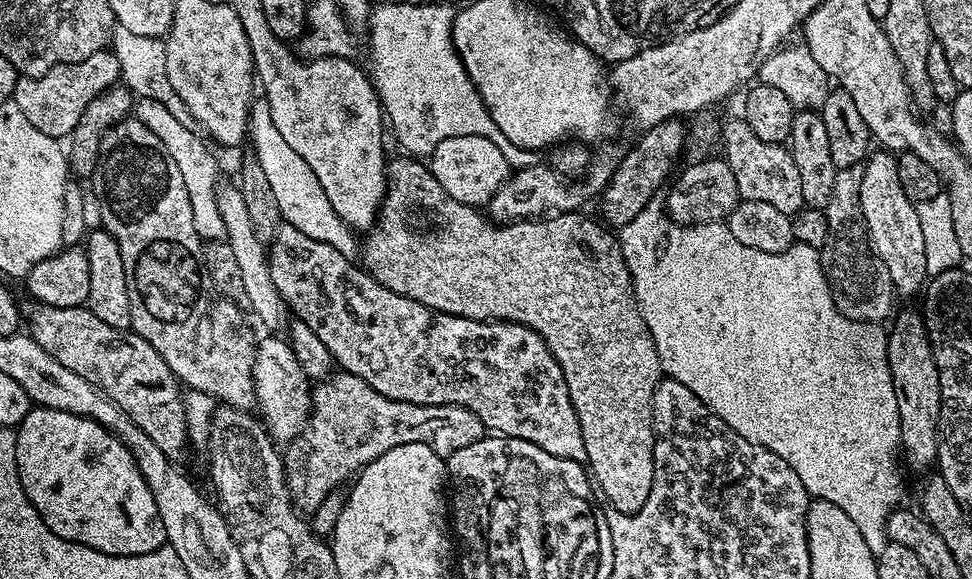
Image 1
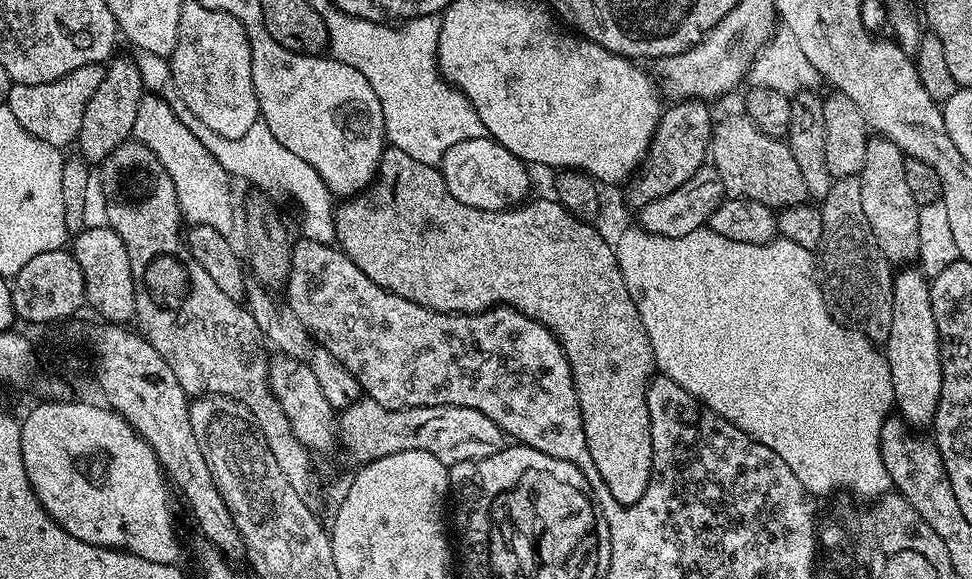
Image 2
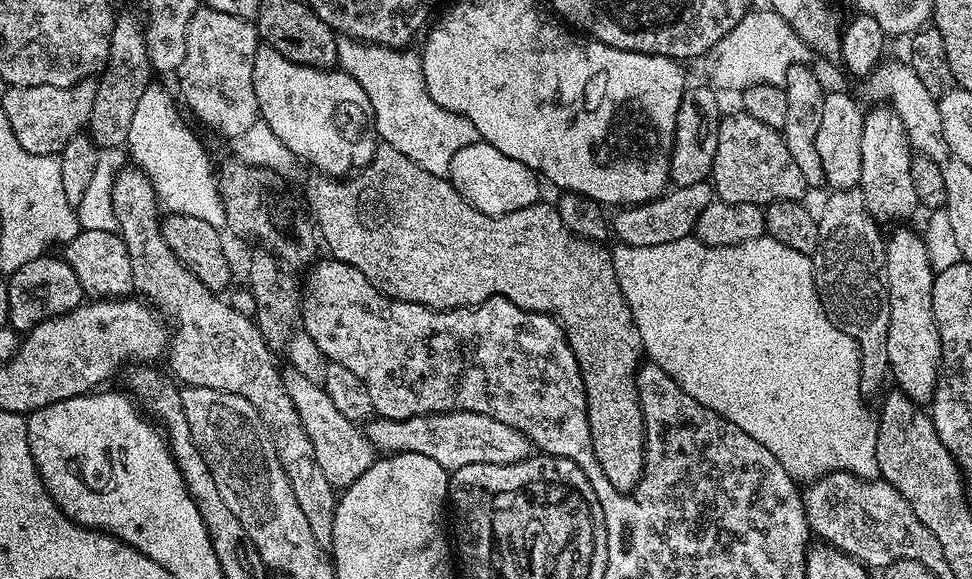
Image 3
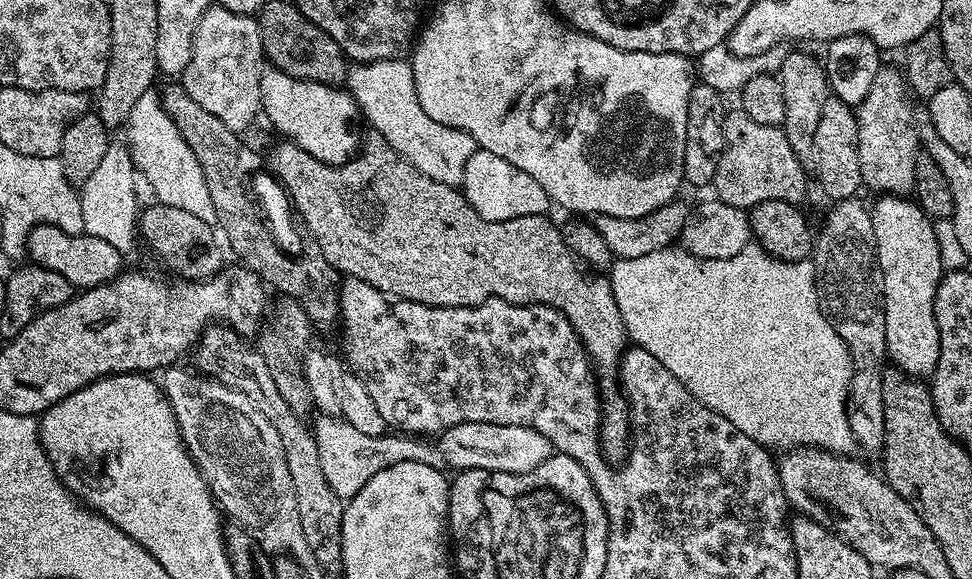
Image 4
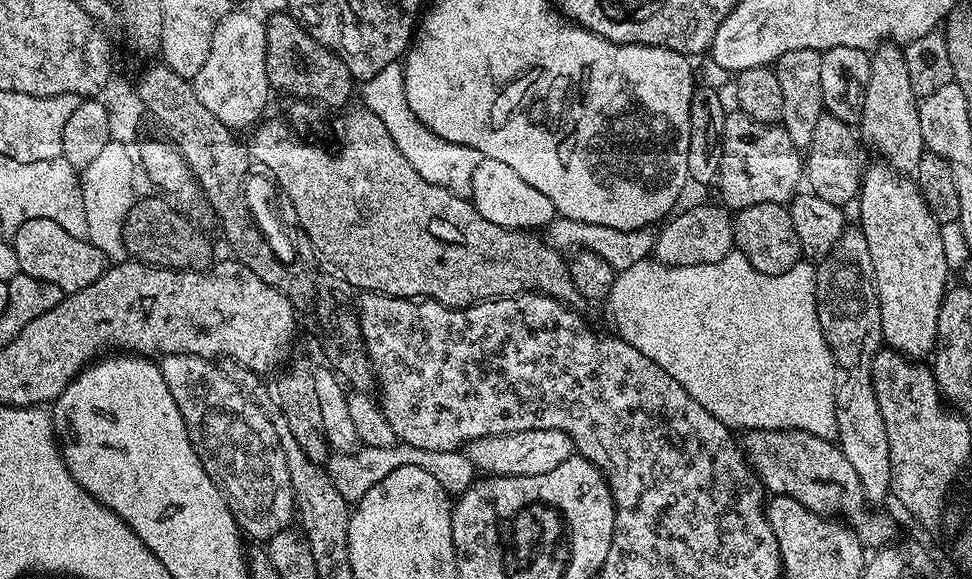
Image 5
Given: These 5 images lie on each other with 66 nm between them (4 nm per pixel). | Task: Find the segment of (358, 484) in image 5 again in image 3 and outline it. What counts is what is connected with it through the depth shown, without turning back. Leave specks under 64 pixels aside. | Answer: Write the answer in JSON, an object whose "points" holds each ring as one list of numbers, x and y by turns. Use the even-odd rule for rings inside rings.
{"points":[[285,367,282,372,284,389,294,402,294,410,298,410,298,418,302,418,302,426,306,426,306,434,310,434,310,442,314,442,314,450,318,458,318,466,328,475,328,481,337,489,343,490,354,483,375,460,378,453,368,441,367,435,360,432,355,423,340,413,330,402,330,394,324,392,317,381,306,378,296,368]]}

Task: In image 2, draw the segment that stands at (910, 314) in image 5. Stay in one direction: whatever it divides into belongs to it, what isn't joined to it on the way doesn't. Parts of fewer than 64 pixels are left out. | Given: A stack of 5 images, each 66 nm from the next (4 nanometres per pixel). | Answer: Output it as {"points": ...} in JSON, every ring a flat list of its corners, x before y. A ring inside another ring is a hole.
{"points":[[904,266,893,275,893,318,886,355,894,386,895,411,913,430,933,427,942,390,942,362,938,326,930,306,930,280,916,266]]}

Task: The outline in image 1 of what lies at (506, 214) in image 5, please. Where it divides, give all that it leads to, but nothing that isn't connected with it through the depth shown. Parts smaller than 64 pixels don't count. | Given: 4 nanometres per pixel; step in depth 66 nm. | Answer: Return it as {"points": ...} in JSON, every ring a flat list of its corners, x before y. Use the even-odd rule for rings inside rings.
{"points":[[485,136,446,138,446,142,438,142,438,146,433,150,430,167,434,178,438,178,442,190,446,190,450,198,458,198,458,202,463,204,484,206,510,175,504,150,501,145,490,142,490,138]]}

